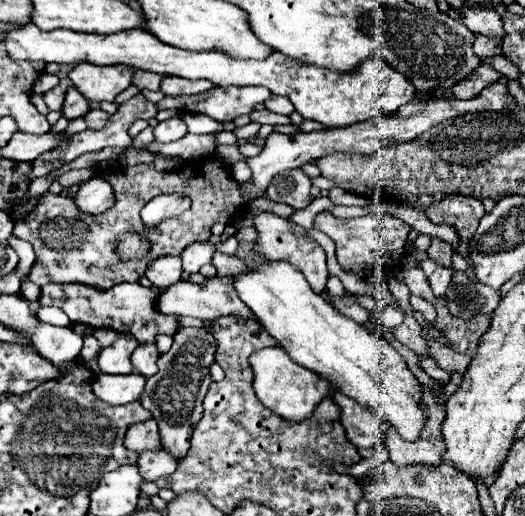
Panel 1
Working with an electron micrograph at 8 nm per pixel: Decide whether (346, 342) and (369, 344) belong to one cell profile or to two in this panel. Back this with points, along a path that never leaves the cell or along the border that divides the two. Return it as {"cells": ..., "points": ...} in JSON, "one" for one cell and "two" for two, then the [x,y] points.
{"cells":"one","points":[[357,344]]}

